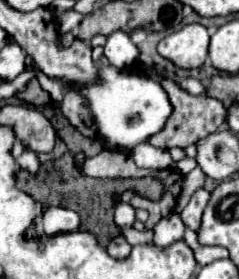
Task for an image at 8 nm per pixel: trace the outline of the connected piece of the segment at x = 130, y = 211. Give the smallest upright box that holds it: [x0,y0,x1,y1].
[114,205,136,227]

